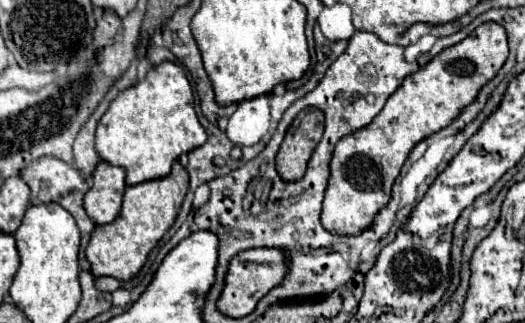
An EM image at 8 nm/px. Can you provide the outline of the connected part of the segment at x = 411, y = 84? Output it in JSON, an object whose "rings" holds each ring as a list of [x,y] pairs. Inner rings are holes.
{"rings":[[[496,22],[478,26],[470,36],[452,48],[442,50],[424,68],[408,76],[388,98],[372,124],[344,136],[330,162],[330,180],[322,206],[322,226],[332,234],[358,236],[372,226],[376,212],[392,196],[392,184],[412,148],[434,132],[450,126],[470,106],[478,92],[498,74],[508,58],[506,32]]]}

